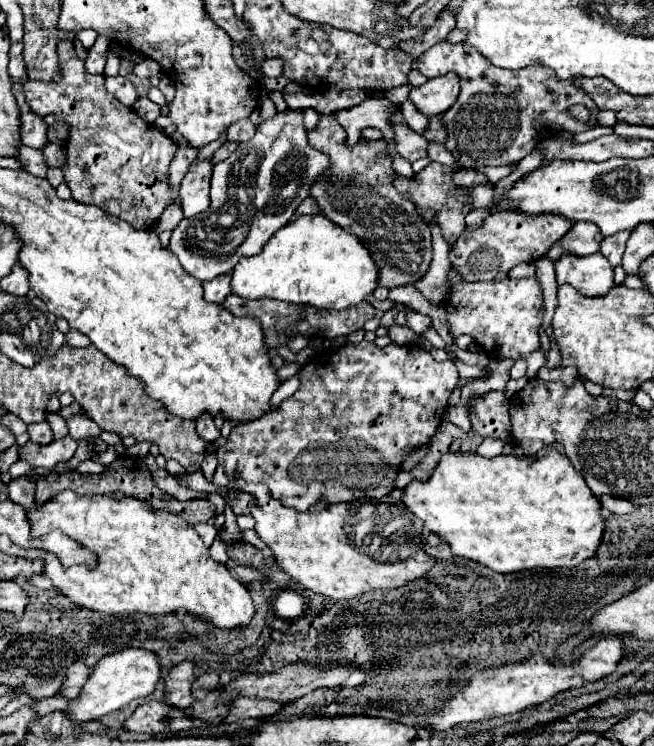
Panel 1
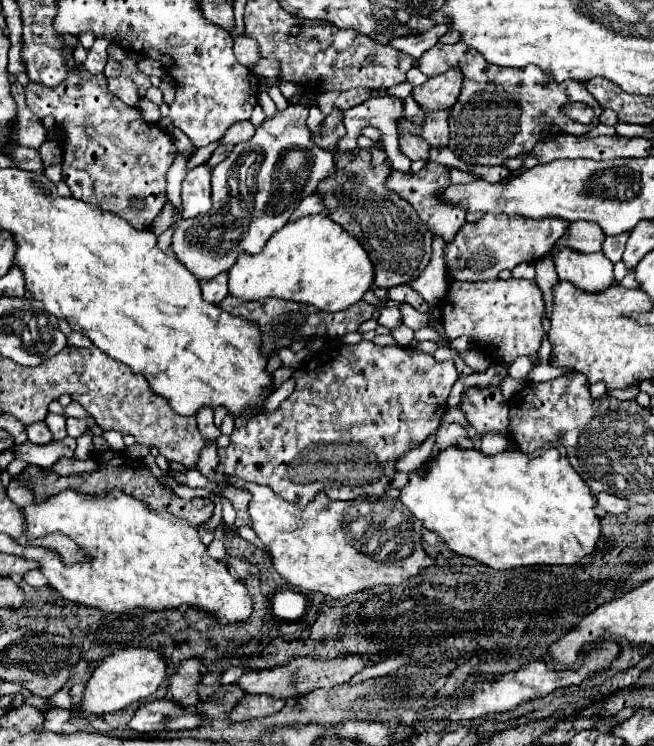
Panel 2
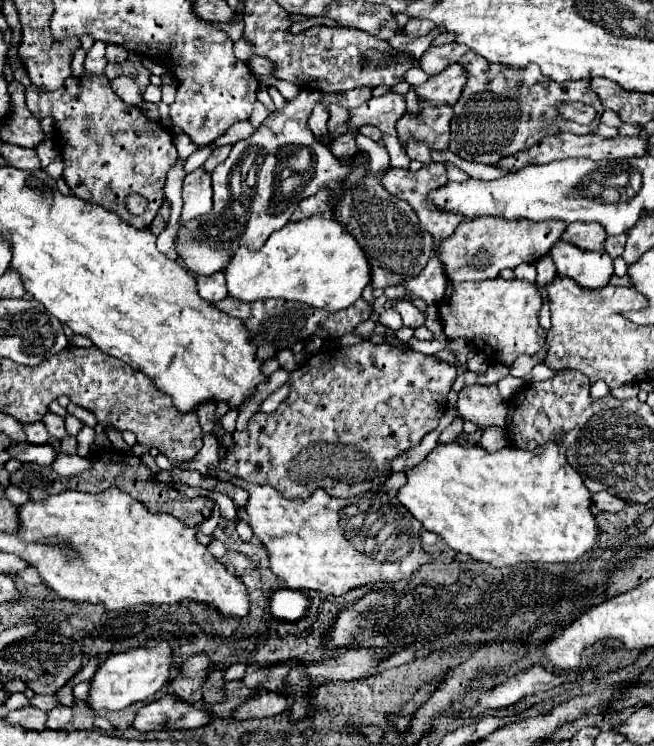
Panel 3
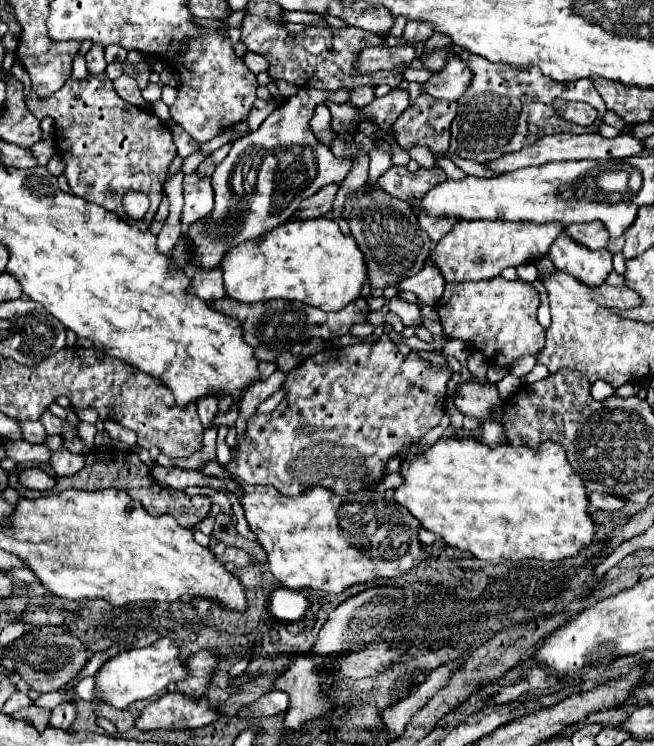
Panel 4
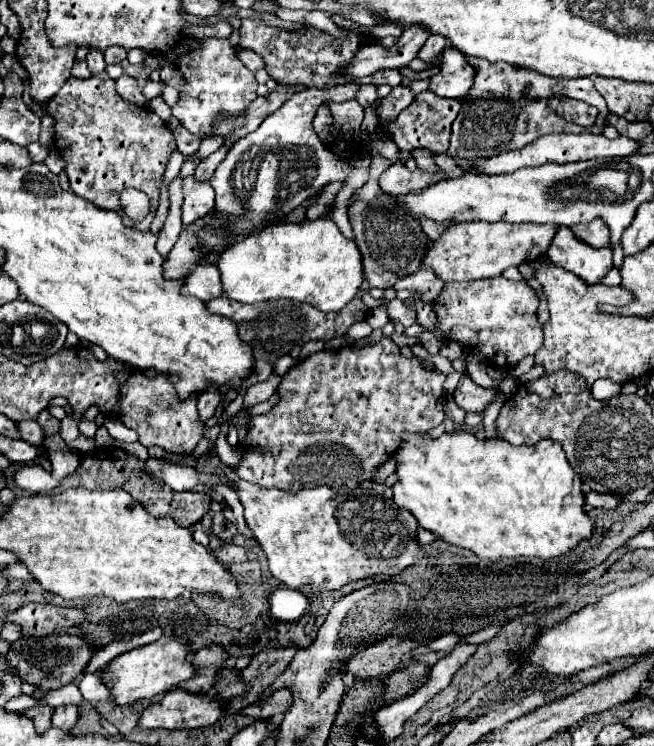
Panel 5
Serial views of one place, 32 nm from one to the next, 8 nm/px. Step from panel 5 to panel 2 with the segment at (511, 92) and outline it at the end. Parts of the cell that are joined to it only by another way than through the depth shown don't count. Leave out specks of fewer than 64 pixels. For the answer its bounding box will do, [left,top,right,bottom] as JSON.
[418,42,600,166]

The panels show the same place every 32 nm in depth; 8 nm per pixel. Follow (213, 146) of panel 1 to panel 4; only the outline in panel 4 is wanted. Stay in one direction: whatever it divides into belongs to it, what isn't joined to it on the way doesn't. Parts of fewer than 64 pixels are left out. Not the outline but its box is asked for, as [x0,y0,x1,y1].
[181,151,207,175]

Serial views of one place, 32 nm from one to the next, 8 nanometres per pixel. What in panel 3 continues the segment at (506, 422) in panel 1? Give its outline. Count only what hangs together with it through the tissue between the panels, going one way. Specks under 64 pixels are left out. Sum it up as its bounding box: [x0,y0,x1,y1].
[456,386,508,428]

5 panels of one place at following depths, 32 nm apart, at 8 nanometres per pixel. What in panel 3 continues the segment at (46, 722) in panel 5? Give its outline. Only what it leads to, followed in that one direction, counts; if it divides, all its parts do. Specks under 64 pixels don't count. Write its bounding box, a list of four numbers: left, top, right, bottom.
[6,706,48,730]

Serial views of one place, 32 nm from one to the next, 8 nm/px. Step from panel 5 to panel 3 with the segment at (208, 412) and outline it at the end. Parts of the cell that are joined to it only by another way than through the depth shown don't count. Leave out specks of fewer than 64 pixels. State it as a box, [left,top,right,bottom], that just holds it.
[196,404,218,436]

